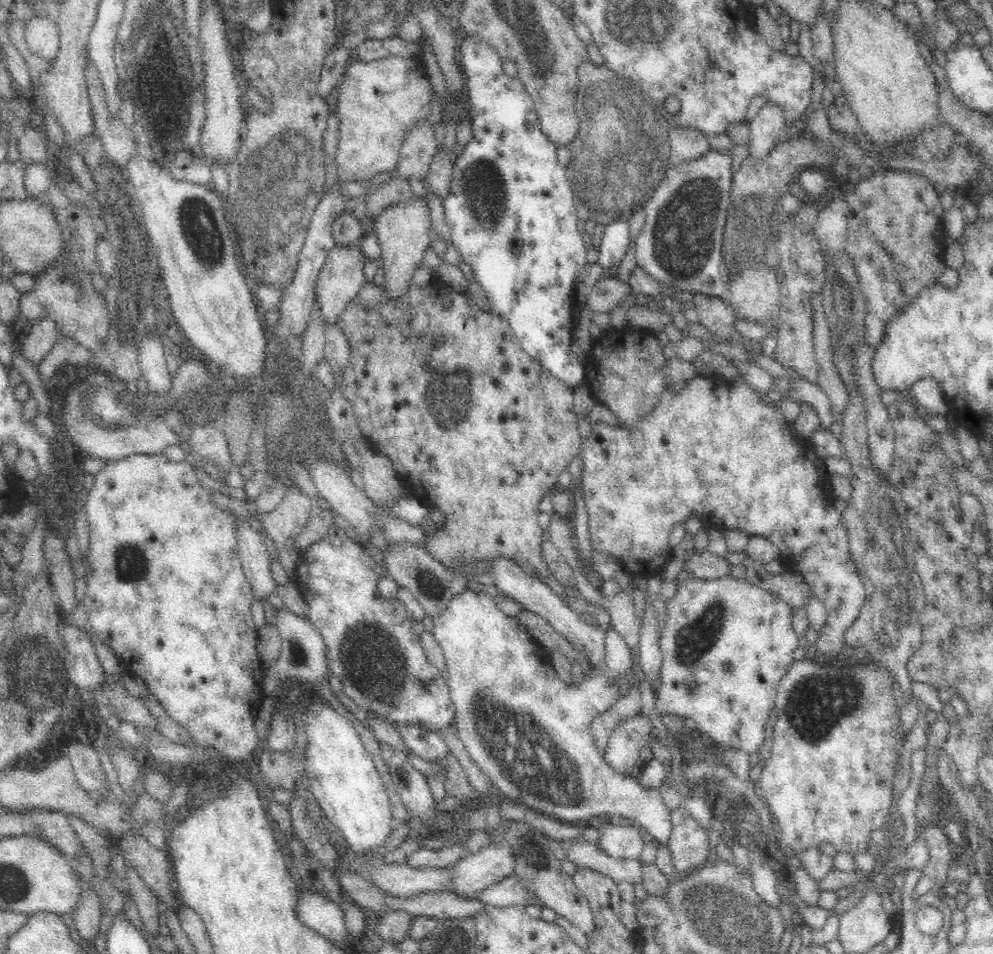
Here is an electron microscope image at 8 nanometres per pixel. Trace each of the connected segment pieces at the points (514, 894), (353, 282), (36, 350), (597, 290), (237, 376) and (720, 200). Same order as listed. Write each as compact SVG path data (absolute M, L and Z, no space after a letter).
M512 876L484 889L477 899L484 905L493 907L510 906L510 904L528 905L528 902L537 900L534 893L528 893L528 889L521 886Z
M362 239L352 242L352 244L337 244L328 252L324 266L319 272L315 294L319 298L320 313L322 313L324 321L336 323L338 316L346 309L350 300L358 294L358 291L364 286L366 278L364 278L364 264L368 261L368 257L364 255L360 248Z
M50 318L32 323L32 332L22 346L22 362L39 368L60 339L56 324Z
M604 276L586 296L588 308L591 312L609 314L611 310L621 305L630 290L628 284L623 283L618 278Z
M139 154L126 162L125 176L139 201L149 240L157 250L157 274L162 278L172 318L186 338L190 351L196 352L217 371L229 374L236 381L236 386L245 386L250 390L250 387L262 383L267 373L265 320L254 302L248 281L236 263L234 244L224 217L225 204L220 201L221 194L216 189L208 190L195 182L176 180Z
M728 144L712 145L710 150L700 158L693 158L684 164L665 169L654 188L654 194L642 205L645 224L634 239L637 266L658 283L669 284L689 293L699 292L726 299L728 292L723 267L722 243L727 210L731 205L733 174L732 153Z

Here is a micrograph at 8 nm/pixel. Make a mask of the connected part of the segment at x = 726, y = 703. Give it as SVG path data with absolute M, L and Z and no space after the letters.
M729 574L719 579L707 581L706 579L696 580L689 578L683 583L679 583L674 598L671 598L669 602L668 617L659 640L662 664L661 681L659 682L659 687L655 690L656 708L658 708L662 716L666 716L666 714L674 714L679 718L686 718L687 716L692 720L693 726L698 728L701 740L707 741L717 748L742 750L742 752L746 752L750 756L754 752L758 754L759 748L762 748L764 740L766 740L766 724L770 722L770 716L774 712L777 688L782 678L786 676L786 673L794 664L793 652L799 647L799 636L793 629L791 607L786 605L786 602L783 602L777 594L762 590L745 579L731 578Z

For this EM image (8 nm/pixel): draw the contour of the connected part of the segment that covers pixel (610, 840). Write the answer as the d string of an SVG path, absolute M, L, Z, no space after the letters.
M616 821L603 824L598 847L614 858L639 859L646 844L638 828L621 826Z

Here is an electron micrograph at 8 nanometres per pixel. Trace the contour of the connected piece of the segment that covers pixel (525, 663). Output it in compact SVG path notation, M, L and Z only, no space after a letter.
M466 588L453 595L446 609L433 617L431 630L438 650L446 660L443 674L453 705L459 740L478 768L493 782L501 798L551 815L566 824L579 824L593 816L613 815L644 828L658 844L672 838L672 816L657 789L645 789L636 775L623 777L604 761L590 735L593 718L606 712L621 696L622 686L632 670L632 649L610 628L605 640L605 660L569 686L552 667L547 651L522 628L517 619L500 611L493 596Z

